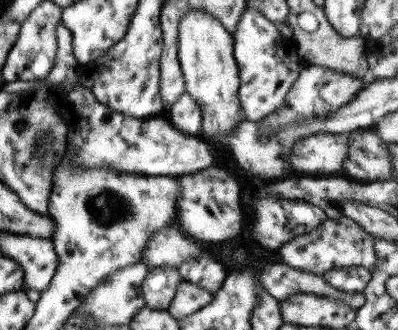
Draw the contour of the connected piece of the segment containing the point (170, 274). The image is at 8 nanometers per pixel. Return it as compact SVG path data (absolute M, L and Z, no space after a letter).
M171 266L150 268L142 284L146 306L151 309L168 310L182 280L178 269Z

